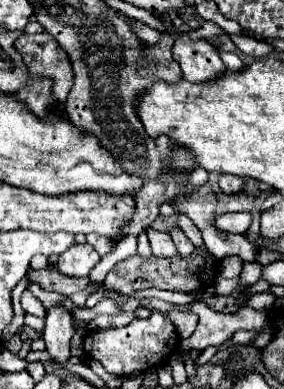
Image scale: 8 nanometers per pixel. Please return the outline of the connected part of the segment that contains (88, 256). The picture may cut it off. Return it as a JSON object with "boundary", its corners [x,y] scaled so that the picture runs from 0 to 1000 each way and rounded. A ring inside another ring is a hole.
{"boundary":[[[261,625],[232,640],[225,656],[211,656],[204,697],[246,712],[310,712],[324,686],[352,671],[352,656],[331,645],[310,625]]]}

